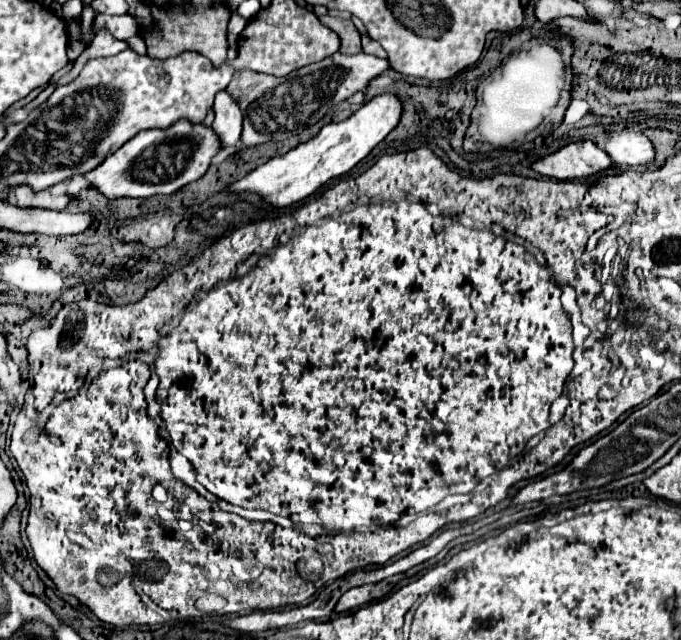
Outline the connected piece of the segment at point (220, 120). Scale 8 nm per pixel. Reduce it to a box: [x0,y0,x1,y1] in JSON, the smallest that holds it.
[213,93,241,147]

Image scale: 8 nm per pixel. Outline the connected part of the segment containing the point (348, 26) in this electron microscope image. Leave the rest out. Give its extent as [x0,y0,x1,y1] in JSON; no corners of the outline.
[321,17,361,55]

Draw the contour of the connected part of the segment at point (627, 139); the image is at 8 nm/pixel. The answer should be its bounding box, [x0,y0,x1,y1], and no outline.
[603,131,655,167]

